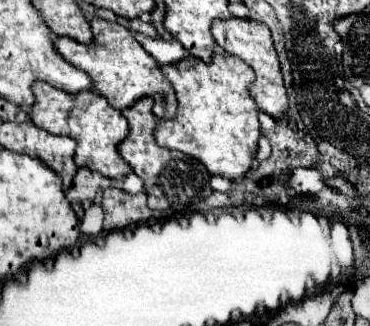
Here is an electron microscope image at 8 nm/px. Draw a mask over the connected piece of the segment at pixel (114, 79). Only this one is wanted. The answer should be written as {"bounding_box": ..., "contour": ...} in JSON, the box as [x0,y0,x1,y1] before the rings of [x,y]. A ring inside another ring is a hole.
{"bounding_box":[56,19,176,119],"contour":[[[94,19],[90,25],[92,25],[92,33],[94,33],[94,41],[90,45],[82,45],[72,39],[56,37],[58,53],[62,57],[66,57],[68,63],[86,71],[92,77],[96,91],[100,95],[104,95],[114,109],[122,111],[146,95],[156,101],[154,109],[152,109],[156,117],[174,119],[176,117],[176,93],[172,89],[172,83],[168,79],[164,79],[162,67],[134,39],[134,33],[128,27],[122,27],[122,25],[118,25],[114,21],[106,21],[106,19]]]}

